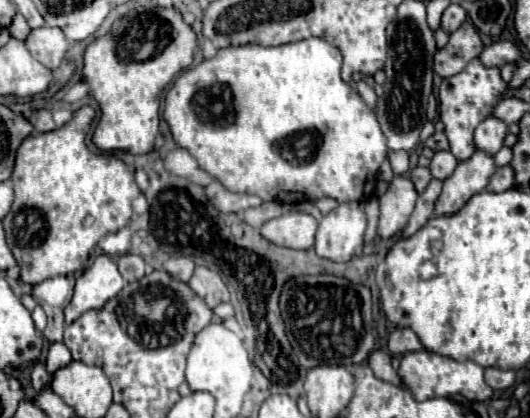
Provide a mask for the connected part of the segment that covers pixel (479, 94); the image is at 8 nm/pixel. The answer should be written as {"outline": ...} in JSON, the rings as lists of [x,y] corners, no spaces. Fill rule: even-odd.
{"outline":[[[480,58],[472,60],[460,74],[444,78],[438,90],[438,104],[440,104],[440,120],[444,124],[444,131],[450,140],[450,152],[458,160],[468,160],[476,152],[474,144],[474,128],[492,116],[494,106],[506,98],[508,84],[500,76],[500,68],[488,68],[480,64]]]}

